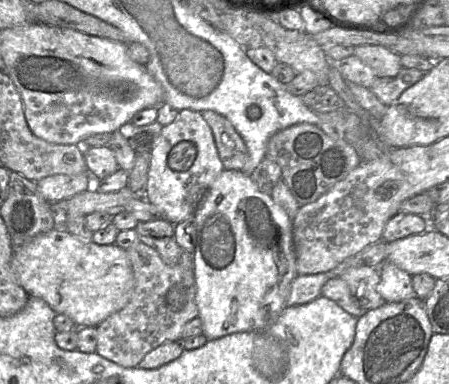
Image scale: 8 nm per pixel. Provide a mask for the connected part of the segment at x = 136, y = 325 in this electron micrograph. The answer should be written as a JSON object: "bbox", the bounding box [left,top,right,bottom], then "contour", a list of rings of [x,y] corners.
{"bbox":[96,242,198,368],"contour":[[[142,242],[133,244],[126,252],[134,274],[134,292],[123,309],[96,326],[96,353],[122,367],[134,368],[148,352],[163,343],[180,342],[186,323],[198,317],[198,307],[192,253],[185,250],[181,261],[170,266]]]}

